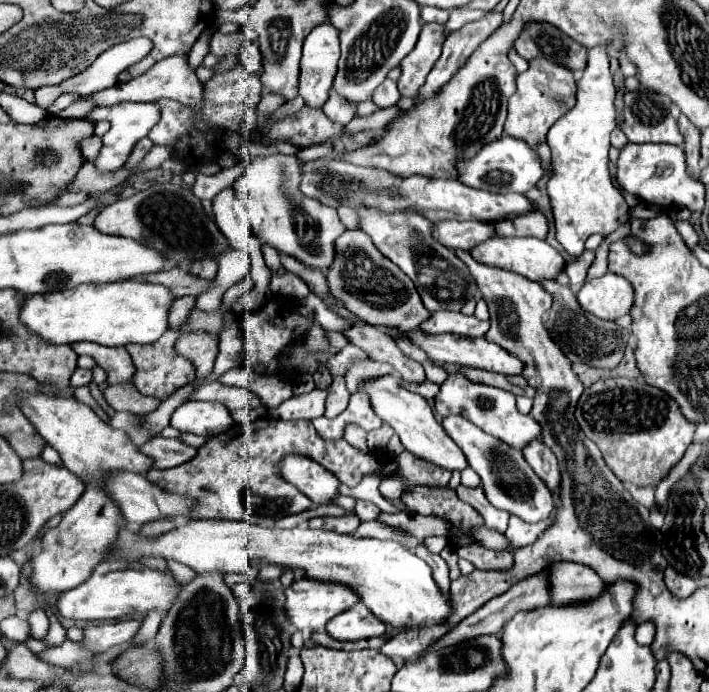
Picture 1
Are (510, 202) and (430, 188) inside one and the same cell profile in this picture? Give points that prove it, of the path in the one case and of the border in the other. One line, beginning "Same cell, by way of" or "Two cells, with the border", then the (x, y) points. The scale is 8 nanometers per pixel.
Same cell, by way of (500, 210), (484, 202)

